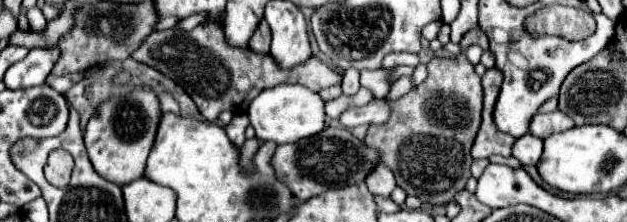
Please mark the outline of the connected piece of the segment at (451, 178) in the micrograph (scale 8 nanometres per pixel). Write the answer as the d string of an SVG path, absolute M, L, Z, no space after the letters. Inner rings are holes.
M465 51L455 59L433 59L427 65L427 69L429 75L419 87L415 87L413 91L409 91L407 95L395 101L385 99L391 109L391 115L383 125L369 125L365 143L381 151L383 165L393 171L397 179L397 187L401 187L407 195L415 195L429 205L445 205L455 197L457 191L465 189L465 183L471 177L469 171L473 163L471 147L481 125L483 89L481 89L481 77L473 71L473 65L467 61Z

